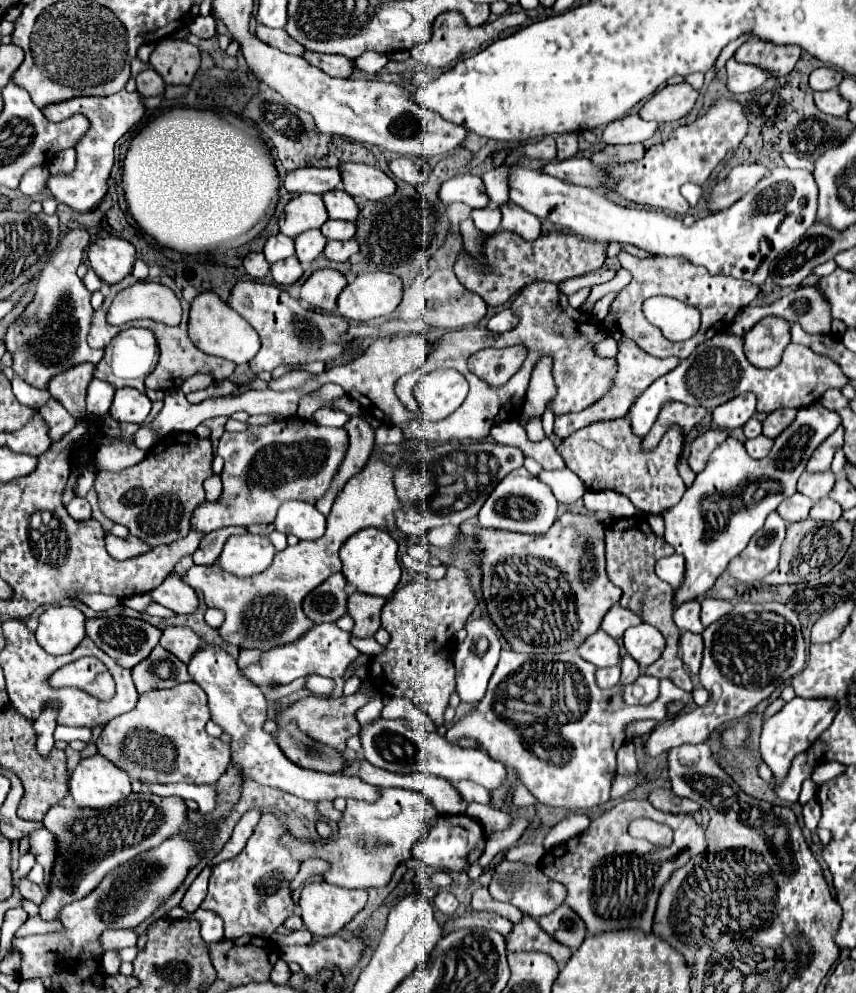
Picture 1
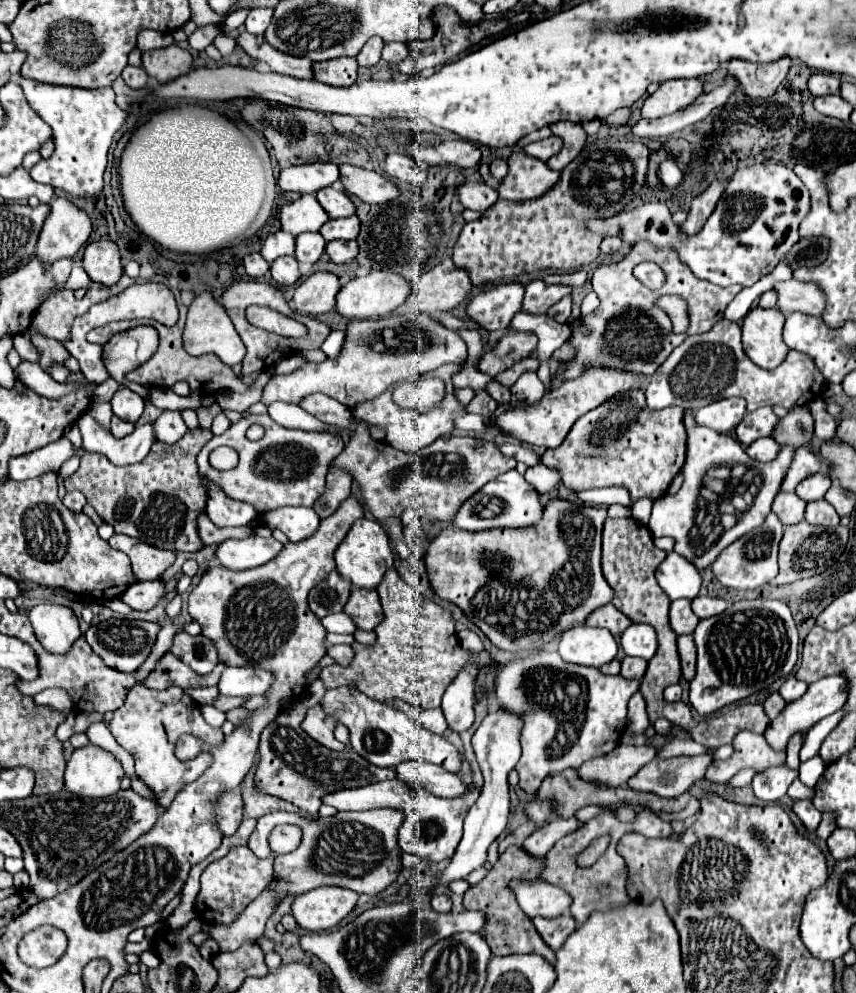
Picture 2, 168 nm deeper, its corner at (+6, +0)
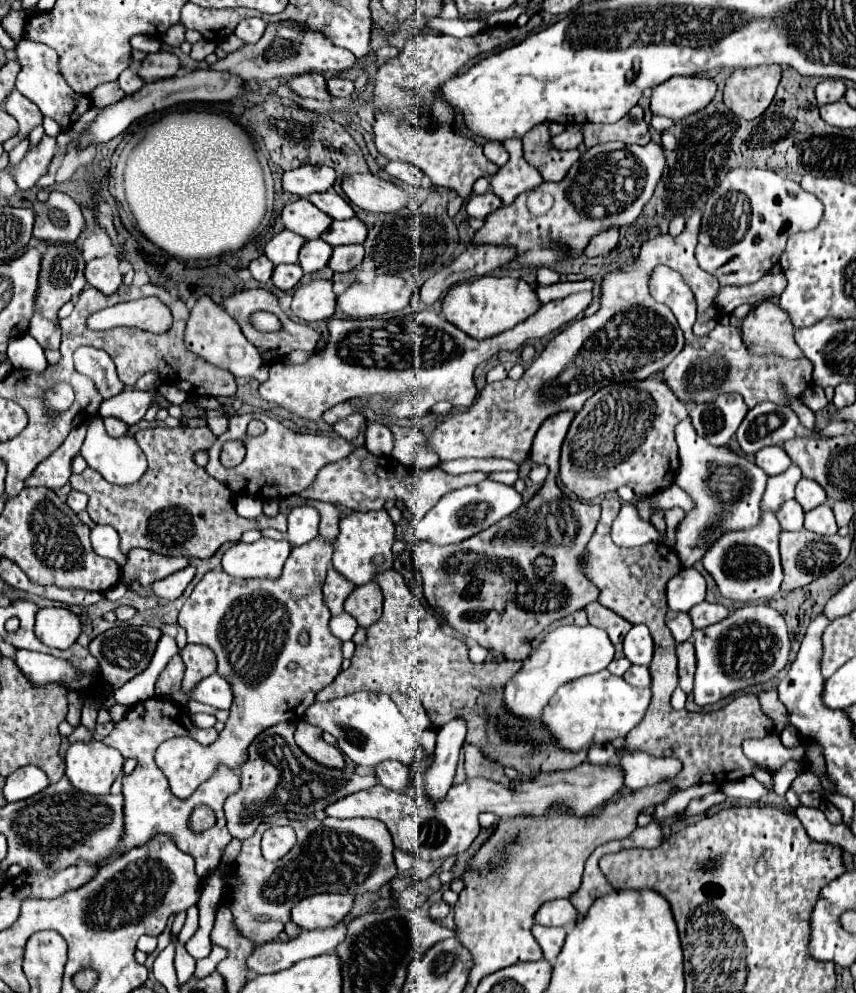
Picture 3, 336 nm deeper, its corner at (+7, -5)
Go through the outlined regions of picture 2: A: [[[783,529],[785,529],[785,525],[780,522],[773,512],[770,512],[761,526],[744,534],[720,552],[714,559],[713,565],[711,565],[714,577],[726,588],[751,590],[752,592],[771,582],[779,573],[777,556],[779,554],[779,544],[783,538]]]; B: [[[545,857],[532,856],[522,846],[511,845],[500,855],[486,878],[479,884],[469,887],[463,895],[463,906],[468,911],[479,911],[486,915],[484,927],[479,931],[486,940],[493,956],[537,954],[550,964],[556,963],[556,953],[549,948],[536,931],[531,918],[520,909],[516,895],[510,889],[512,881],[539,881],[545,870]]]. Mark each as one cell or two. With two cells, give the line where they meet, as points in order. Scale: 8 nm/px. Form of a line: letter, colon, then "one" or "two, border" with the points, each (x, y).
A: one
B: one

